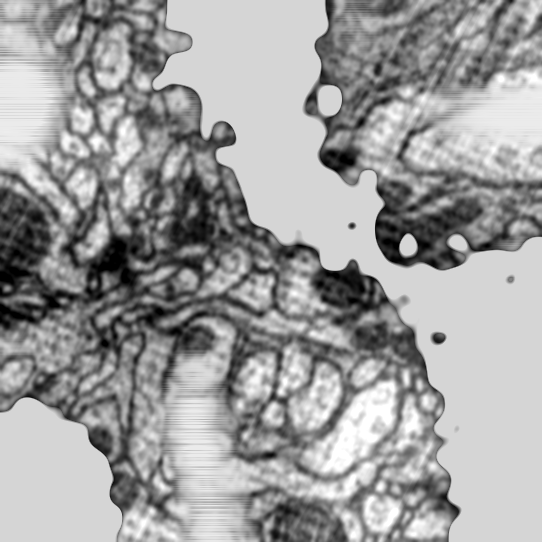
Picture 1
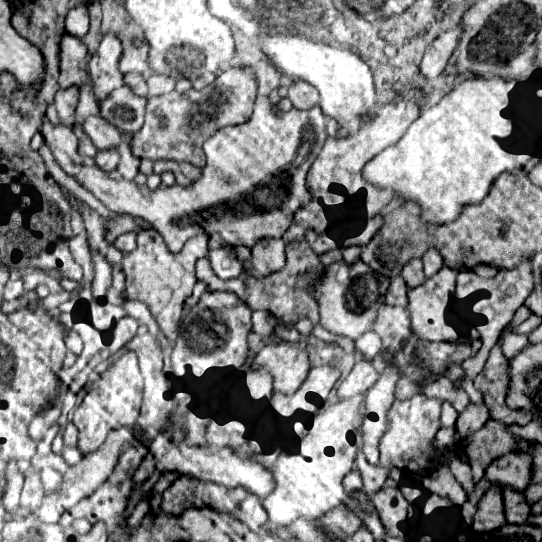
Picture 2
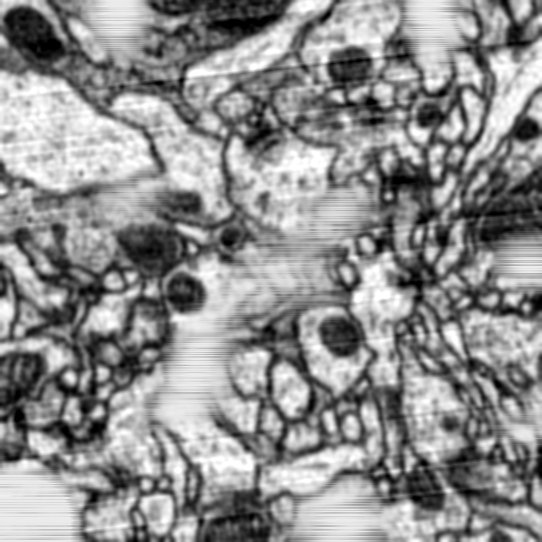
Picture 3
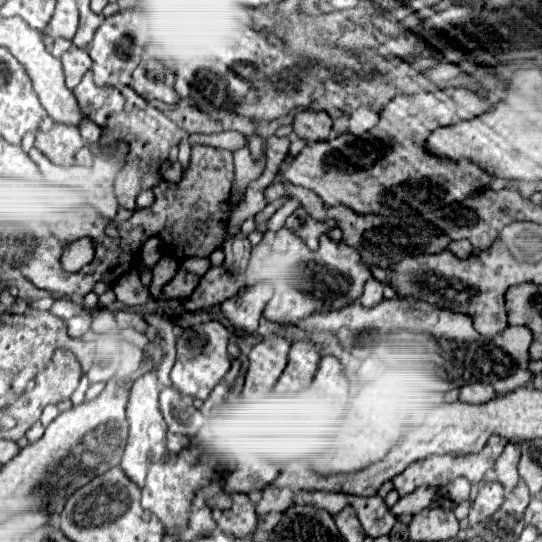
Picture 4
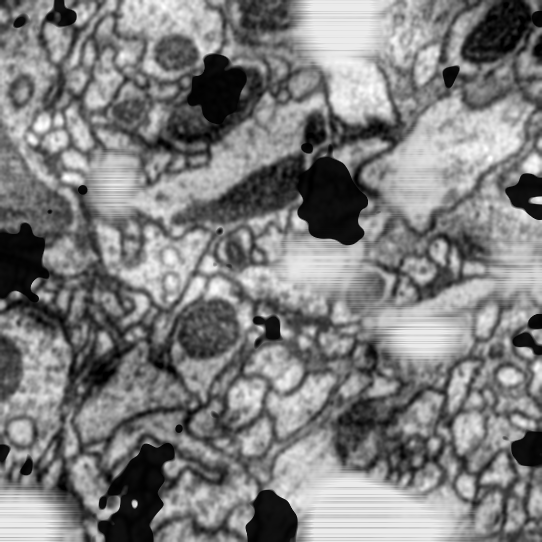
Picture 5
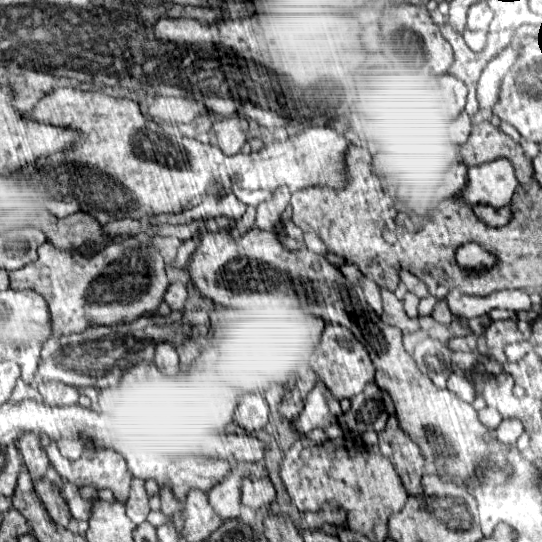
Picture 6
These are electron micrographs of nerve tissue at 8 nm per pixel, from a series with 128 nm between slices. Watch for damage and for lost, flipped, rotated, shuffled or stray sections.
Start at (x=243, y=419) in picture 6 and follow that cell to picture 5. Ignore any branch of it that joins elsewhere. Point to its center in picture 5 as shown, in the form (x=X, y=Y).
(x=255, y=441)

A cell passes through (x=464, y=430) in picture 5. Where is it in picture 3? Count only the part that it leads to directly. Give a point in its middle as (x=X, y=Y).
(x=71, y=415)

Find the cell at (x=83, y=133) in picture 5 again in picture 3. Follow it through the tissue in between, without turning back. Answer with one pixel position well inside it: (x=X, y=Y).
(x=454, y=156)

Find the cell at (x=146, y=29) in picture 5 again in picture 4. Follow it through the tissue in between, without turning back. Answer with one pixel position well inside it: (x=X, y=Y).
(x=223, y=68)

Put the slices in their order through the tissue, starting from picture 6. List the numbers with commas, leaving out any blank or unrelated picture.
6, 4, 1, 3, 2, 5

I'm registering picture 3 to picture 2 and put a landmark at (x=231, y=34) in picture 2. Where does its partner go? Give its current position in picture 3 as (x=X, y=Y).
(x=310, y=34)

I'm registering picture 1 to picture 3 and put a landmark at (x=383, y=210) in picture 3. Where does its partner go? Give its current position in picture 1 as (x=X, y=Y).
(x=158, y=210)

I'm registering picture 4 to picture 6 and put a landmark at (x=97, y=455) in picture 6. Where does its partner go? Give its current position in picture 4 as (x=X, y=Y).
(x=444, y=455)

